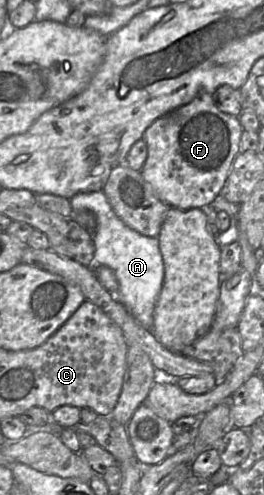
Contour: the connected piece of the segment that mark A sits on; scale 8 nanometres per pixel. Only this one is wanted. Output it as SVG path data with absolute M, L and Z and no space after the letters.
M102 190L76 194L69 202L73 214L84 210L94 213L96 228L91 232L93 264L113 270L118 282L116 299L140 325L151 330L154 308L164 279L163 258L157 237L143 236L125 225L113 212Z

